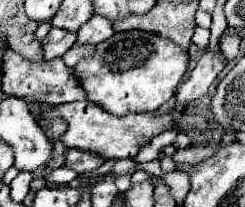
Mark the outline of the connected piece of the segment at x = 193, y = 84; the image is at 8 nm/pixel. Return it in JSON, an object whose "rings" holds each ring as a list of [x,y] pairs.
{"rings":[[[220,47],[216,51],[206,49],[204,55],[200,57],[200,61],[196,63],[194,71],[190,73],[190,79],[186,83],[180,85],[180,89],[176,91],[176,109],[180,111],[188,101],[194,101],[202,95],[208,93],[208,87],[212,85],[212,81],[218,77],[218,73],[226,67],[226,57],[222,55]]]}

